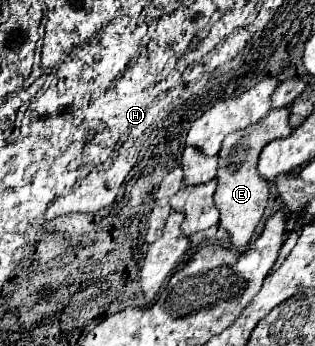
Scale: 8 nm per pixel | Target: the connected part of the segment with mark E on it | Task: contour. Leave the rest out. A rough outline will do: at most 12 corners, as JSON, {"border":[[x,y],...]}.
{"border":[[289,108],[233,132],[219,152],[215,204],[235,250],[263,218],[265,144],[289,136]]}

